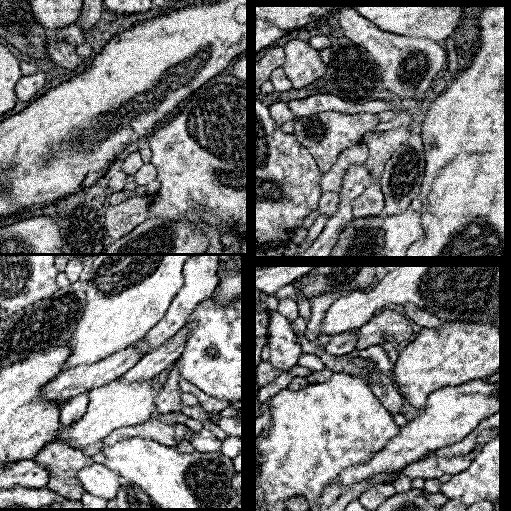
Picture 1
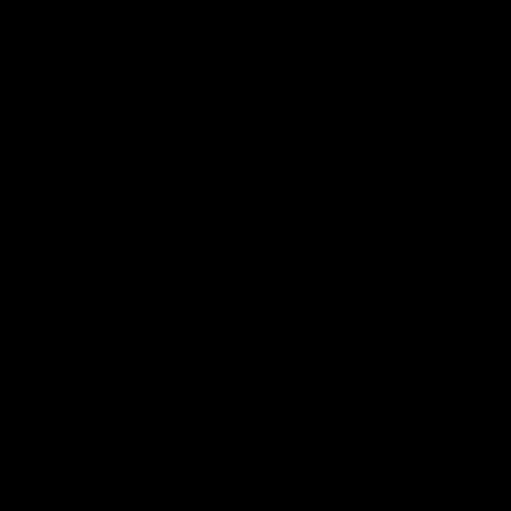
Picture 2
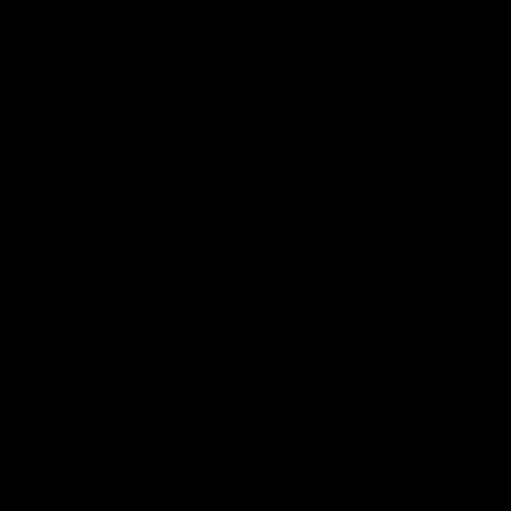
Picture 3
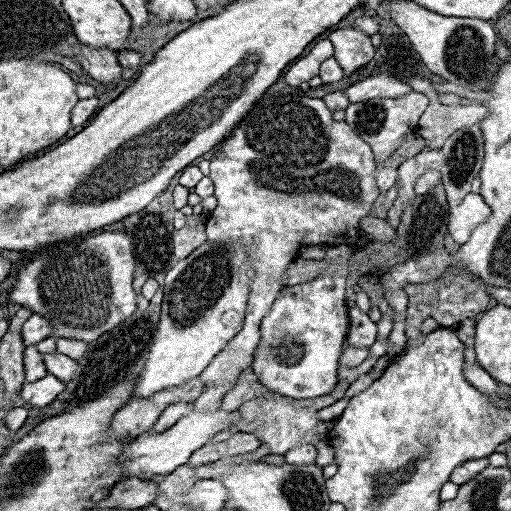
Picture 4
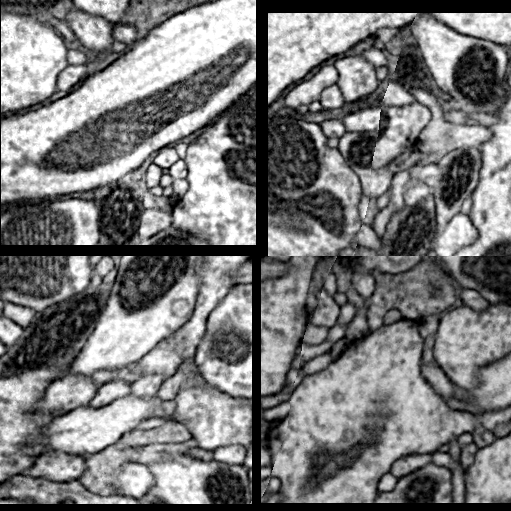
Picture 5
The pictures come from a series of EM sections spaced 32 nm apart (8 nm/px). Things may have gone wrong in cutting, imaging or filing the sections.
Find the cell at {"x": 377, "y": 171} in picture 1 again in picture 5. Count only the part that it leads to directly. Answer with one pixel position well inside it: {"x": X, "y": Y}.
{"x": 439, "y": 138}

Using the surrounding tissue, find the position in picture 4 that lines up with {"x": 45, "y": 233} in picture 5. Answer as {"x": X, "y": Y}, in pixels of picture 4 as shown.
{"x": 82, "y": 269}

